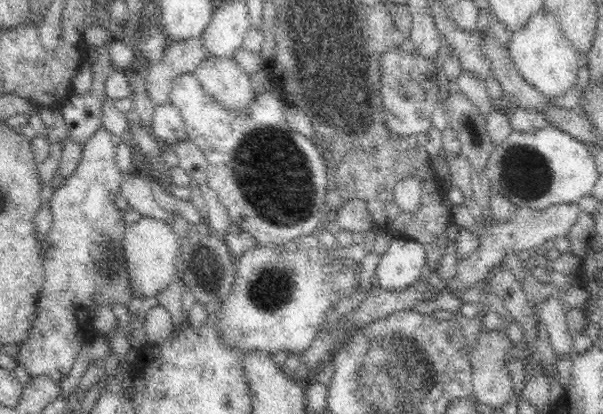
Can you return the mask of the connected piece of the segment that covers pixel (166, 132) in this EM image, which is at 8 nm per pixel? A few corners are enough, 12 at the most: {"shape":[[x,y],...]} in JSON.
{"shape":[[170,103],[155,108],[147,132],[160,144],[187,140]]}

